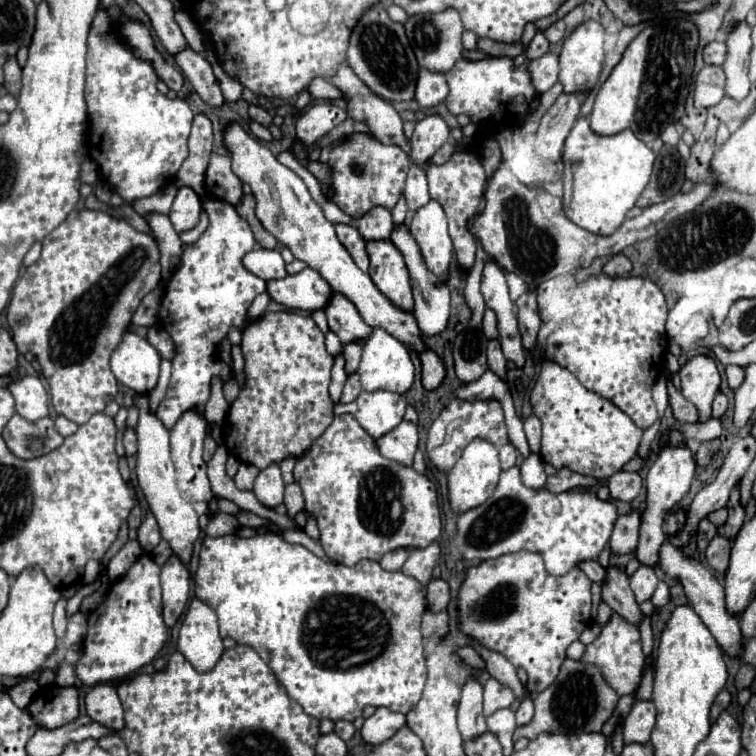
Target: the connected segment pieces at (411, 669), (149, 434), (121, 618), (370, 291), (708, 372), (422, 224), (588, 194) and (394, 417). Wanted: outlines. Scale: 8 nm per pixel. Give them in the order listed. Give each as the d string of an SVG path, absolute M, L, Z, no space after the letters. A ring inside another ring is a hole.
M274 531L254 535L254 537L248 537L248 539L240 537L236 533L228 533L228 535L220 535L220 537L204 537L202 549L200 549L200 565L198 565L198 571L196 571L194 593L202 603L210 605L216 611L218 625L220 625L220 637L231 637L240 645L252 647L268 663L268 667L276 673L278 681L286 687L286 693L296 703L302 705L304 713L308 713L316 719L354 721L356 717L360 717L360 711L364 709L364 705L374 705L374 707L384 705L394 713L408 713L422 697L422 689L424 689L424 683L426 683L426 665L424 665L424 649L422 649L422 643L420 643L420 639L422 639L420 619L422 619L422 613L428 607L426 587L416 583L416 579L402 575L400 571L396 571L396 573L384 571L376 561L368 561L368 559L360 561L354 567L330 565L330 563L318 559L306 547L286 543Z
M136 397L136 405L140 409L140 419L136 425L138 433L138 463L136 463L136 473L138 473L138 485L142 493L146 495L146 501L150 505L150 511L158 519L162 539L166 539L176 553L176 557L188 565L194 553L194 541L200 537L200 527L198 527L198 513L194 507L180 495L176 487L176 471L174 463L170 459L170 447L168 447L168 429L156 419L156 415L146 411L146 397Z
M142 555L128 571L126 575L114 583L104 603L96 609L96 615L89 615L87 634L83 640L82 657L76 663L76 675L84 685L96 685L96 683L108 683L108 681L120 681L128 675L136 673L140 667L148 665L156 653L162 649L168 629L162 621L162 592L160 584L160 567L154 563L150 555Z
M240 123L226 125L224 147L230 151L234 175L252 187L252 195L256 199L256 217L262 221L264 229L270 231L282 245L292 249L296 259L308 263L314 271L318 271L334 291L344 293L356 305L364 323L368 323L370 327L380 327L388 331L392 337L402 341L408 349L416 351L422 367L422 387L428 391L438 389L446 377L444 361L434 349L430 349L422 341L422 333L418 329L414 315L410 311L396 307L388 297L384 297L378 291L370 275L356 267L356 263L352 261L344 245L338 241L334 225L324 217L320 205L310 197L304 181L294 171L278 163L276 157L270 153L270 149L266 149L252 135L248 135L240 127Z
M696 355L680 367L682 395L696 405L700 421L710 419L710 409L714 395L720 389L720 373L716 361L708 355Z
M430 199L414 213L410 233L418 241L428 269L444 279L452 257L452 241L448 235L446 213L438 201Z
M580 117L566 137L562 151L562 159L574 175L572 191L564 193L566 217L594 235L612 235L622 225L628 209L636 205L638 195L646 187L654 157L656 155L652 149L636 139L632 131L600 137L588 127L588 119Z
M362 391L352 403L348 405L338 403L334 413L354 415L356 421L368 431L368 435L378 439L380 435L388 433L392 427L396 427L402 421L404 409L406 409L406 399L400 393Z

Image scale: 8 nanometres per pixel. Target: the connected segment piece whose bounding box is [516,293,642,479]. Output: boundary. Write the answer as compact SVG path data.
M536 293L520 295L516 307L524 349L532 353L532 359L536 359L536 363L542 363L540 377L530 393L532 413L542 421L542 459L554 469L568 467L576 473L592 475L598 479L612 477L636 455L642 439L642 429L638 429L632 419L612 401L594 391L588 391L568 369L560 367L544 355L544 349L538 343L542 319Z

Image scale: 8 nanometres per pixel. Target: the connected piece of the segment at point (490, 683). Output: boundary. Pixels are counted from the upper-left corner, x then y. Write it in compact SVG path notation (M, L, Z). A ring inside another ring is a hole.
M488 679L484 685L484 715L492 715L492 711L498 711L500 707L510 707L514 701L514 693L510 687L504 687L496 679Z

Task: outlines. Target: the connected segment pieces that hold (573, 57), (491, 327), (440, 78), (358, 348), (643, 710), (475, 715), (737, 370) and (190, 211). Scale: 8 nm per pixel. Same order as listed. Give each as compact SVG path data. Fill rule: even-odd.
M588 19L580 23L564 41L562 41L562 51L560 51L560 83L564 85L564 93L574 93L574 91L592 91L598 83L598 75L602 71L602 61L604 61L604 27Z
M486 309L484 319L482 319L482 329L484 329L486 337L490 337L490 339L498 337L498 329L496 329L496 313L494 313L492 309Z
M428 69L418 71L416 101L420 103L420 107L438 105L438 103L442 103L446 99L446 95L448 95L448 85L446 85L444 73L428 71Z
M360 341L344 345L344 357L346 357L346 371L348 373L354 373L358 369L360 355L362 355L362 343Z
M636 701L624 719L624 743L648 743L656 723L656 707L652 701Z
M470 677L462 687L458 703L458 729L464 739L474 739L486 731L482 715L482 683L476 677Z
M728 365L726 367L726 377L728 377L728 385L732 391L736 391L742 381L744 381L744 369L742 367L736 367L736 365Z
M180 187L168 217L174 225L174 229L180 233L180 231L188 231L194 225L198 225L200 209L202 209L200 197L196 195L196 191L192 191L192 187Z

